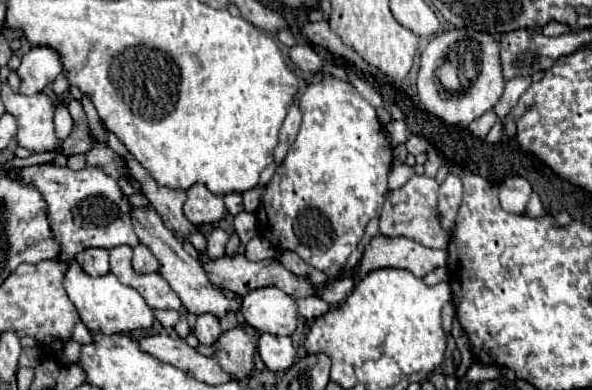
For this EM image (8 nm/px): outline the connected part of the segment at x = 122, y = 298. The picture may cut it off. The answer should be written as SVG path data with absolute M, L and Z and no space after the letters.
M72 261L72 263L68 263L64 287L68 291L70 301L76 305L80 319L84 321L84 325L90 331L96 331L102 335L130 333L134 329L150 329L156 321L154 309L144 301L144 297L136 289L122 285L116 279L116 275L112 275L112 273L108 273L104 277L90 277L78 267L76 261Z

